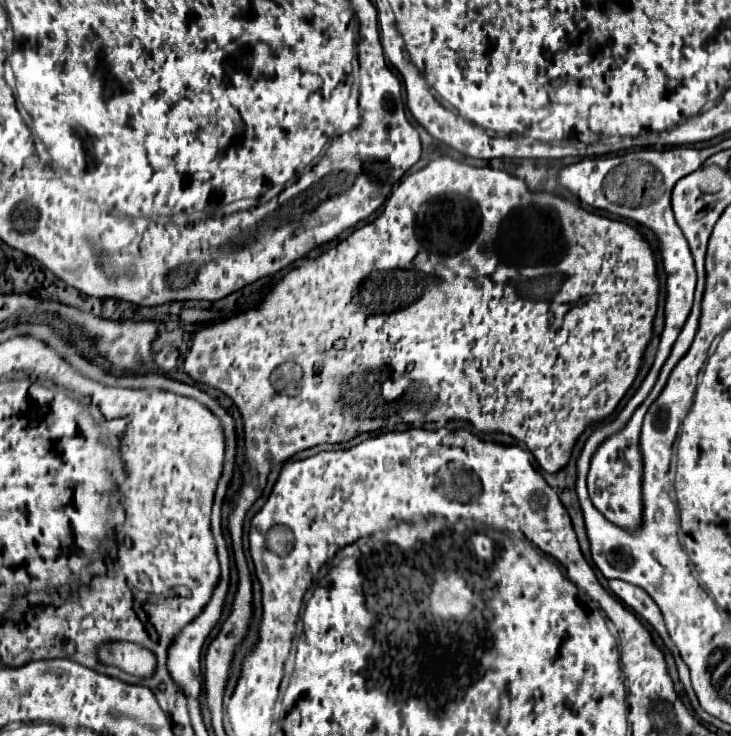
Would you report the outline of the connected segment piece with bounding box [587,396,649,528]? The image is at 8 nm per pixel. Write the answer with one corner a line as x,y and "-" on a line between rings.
649,396
635,408
629,422
615,434
607,436
591,456
587,472
587,490
593,506
617,526
637,528
641,522
641,454
637,448
643,416
649,408

